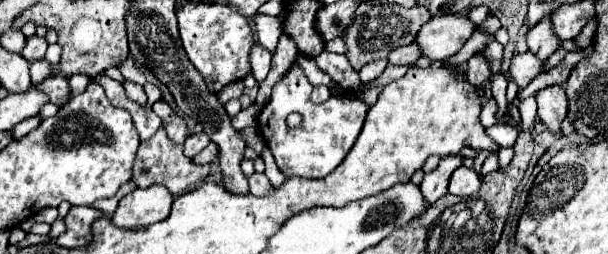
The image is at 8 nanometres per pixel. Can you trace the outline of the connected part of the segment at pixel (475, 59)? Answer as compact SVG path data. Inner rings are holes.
M484 50L469 59L467 62L466 74L468 81L470 81L476 88L489 79L491 75L491 67L484 56Z

